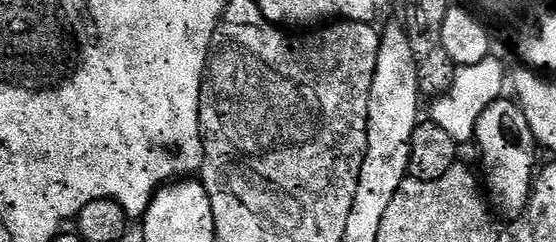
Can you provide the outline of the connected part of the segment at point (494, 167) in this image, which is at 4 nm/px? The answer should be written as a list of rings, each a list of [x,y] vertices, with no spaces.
[[[512,100],[490,104],[490,108],[486,108],[478,120],[474,142],[475,145],[480,145],[480,158],[484,161],[484,174],[488,177],[486,194],[491,205],[504,214],[523,215],[528,208],[528,196],[532,193],[534,171],[538,166],[538,143],[530,132],[530,124],[526,124],[526,116],[520,111],[519,105]]]

